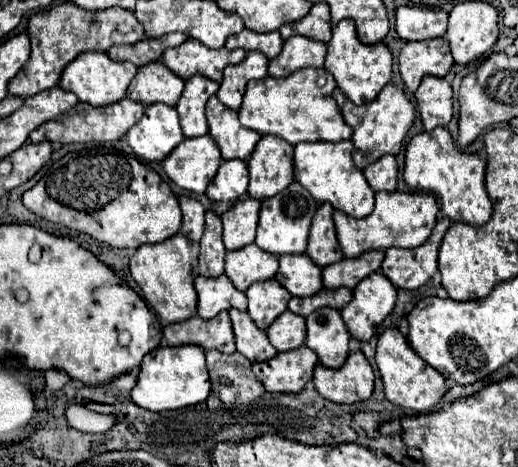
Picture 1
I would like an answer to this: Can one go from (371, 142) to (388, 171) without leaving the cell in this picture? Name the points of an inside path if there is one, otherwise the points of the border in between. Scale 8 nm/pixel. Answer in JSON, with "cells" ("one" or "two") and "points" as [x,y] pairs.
{"cells":"two","points":[[363,170],[364,168],[366,168],[366,166],[369,166],[370,164],[373,164],[374,162],[380,160],[382,156],[392,155],[396,157]]}

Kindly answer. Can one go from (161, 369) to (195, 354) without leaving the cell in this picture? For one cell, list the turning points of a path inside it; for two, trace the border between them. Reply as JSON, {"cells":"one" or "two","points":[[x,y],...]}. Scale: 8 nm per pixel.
{"cells":"one","points":[[176,365]]}

